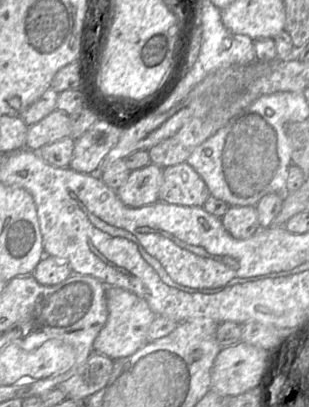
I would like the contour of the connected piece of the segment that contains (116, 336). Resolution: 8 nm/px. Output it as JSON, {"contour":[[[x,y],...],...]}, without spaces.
{"contour":[[[106,286],[108,319],[93,342],[93,351],[112,360],[134,354],[147,342],[147,332],[156,314],[136,294],[120,287]]]}

